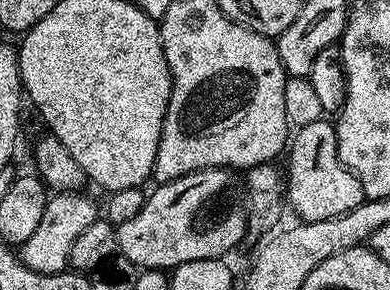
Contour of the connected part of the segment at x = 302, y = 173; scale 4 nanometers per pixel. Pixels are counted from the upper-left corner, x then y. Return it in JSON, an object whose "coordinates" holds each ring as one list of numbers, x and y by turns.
{"coordinates":[[328,119,311,122,311,126,303,126,292,133,291,143,287,148,289,156,289,172,287,168,287,204,301,215,305,222,319,222,323,218,335,218,339,214,347,214,347,210,358,208,363,202,359,182,339,162,337,153,337,130]]}

